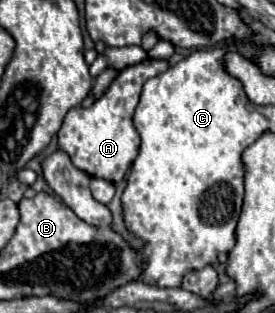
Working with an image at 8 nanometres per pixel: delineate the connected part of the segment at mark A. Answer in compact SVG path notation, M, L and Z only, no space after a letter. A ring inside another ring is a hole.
M146 59L142 63L130 65L118 73L118 77L112 81L108 91L96 99L92 107L74 107L68 111L64 117L64 123L58 131L58 147L66 151L72 159L72 163L88 173L90 177L100 177L106 181L120 181L132 161L136 159L140 151L140 135L134 129L132 117L134 111L140 103L140 93L144 83L150 77L156 77L168 69L168 61L158 61L158 59Z

